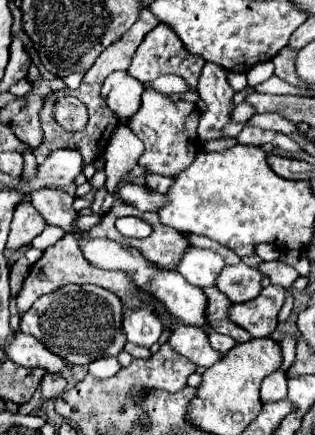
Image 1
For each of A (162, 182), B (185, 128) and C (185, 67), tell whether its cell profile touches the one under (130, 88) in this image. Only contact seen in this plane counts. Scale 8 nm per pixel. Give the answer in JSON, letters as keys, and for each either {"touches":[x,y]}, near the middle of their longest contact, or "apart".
{"A":"apart","B":{"touches":[140,102]},"C":{"touches":[135,77]}}

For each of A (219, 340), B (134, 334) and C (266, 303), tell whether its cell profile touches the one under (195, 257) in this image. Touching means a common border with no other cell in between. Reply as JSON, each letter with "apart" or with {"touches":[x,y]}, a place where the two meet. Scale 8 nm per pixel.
{"A":"apart","B":"apart","C":"apart"}

